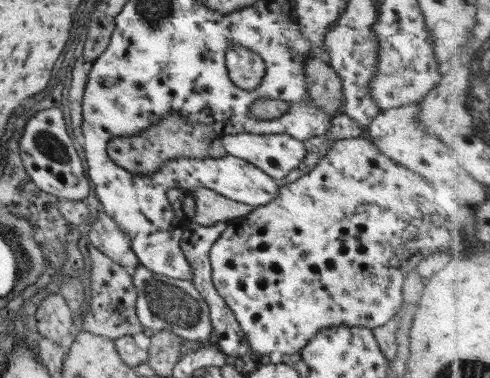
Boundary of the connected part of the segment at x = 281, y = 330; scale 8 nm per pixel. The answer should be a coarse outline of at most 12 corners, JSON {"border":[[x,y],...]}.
{"border":[[336,140],[228,220],[215,289],[253,355],[388,323],[471,248],[419,172]]}

